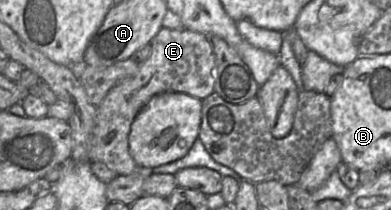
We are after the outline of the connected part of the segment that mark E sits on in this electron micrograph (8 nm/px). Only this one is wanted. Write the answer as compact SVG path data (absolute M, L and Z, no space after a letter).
M163 27L150 42L152 50L148 58L141 63L138 72L113 86L97 106L96 124L91 136L89 158L91 161L102 161L118 175L139 172L149 176L153 168L139 166L129 153L128 136L131 124L142 107L154 95L163 91L180 91L199 99L204 99L214 92L214 69L216 57L210 37L187 28L171 29Z

